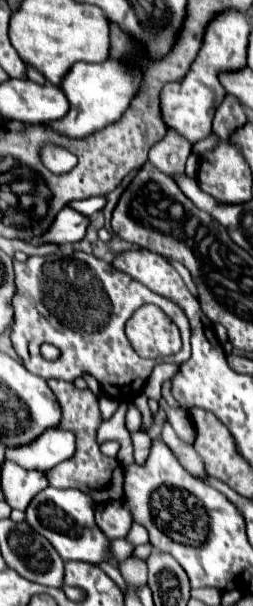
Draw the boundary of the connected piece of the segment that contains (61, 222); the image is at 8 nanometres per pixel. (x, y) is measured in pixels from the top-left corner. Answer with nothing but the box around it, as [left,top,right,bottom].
[29,206,89,244]

